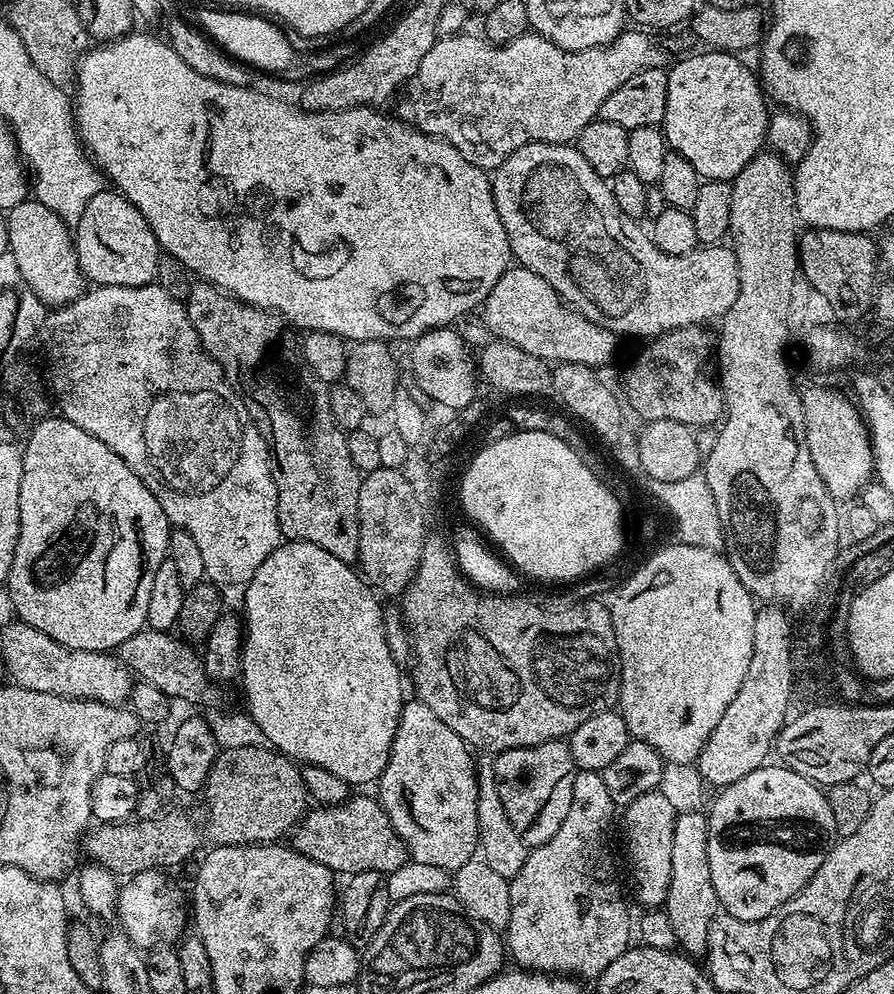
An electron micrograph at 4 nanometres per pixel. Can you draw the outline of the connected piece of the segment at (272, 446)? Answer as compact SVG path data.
M207 282L191 285L186 307L202 346L214 357L224 377L240 393L252 421L268 444L272 477L278 490L278 526L281 537L285 541L301 540L322 546L322 550L334 554L334 558L355 565L360 559L358 494L362 473L350 458L344 429L338 426L338 422L334 422L334 414L330 414L329 385L308 369L299 351L284 352L284 336L280 331L286 328L286 324L277 313L266 308L255 308L253 304L237 300L224 289Z

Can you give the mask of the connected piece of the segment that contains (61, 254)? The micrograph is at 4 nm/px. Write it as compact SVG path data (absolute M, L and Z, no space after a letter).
M29 198L7 209L10 242L8 252L20 271L20 279L31 295L40 299L45 306L68 304L86 290L84 272L78 266L74 232L68 223L50 206Z

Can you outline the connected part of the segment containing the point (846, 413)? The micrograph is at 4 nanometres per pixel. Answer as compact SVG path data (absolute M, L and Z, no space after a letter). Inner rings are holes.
M812 388L802 396L804 421L806 422L806 442L810 446L810 458L818 470L818 478L826 482L826 490L838 502L848 502L859 497L860 491L873 479L872 439L868 437L868 426L860 409L851 395L843 396L836 388Z

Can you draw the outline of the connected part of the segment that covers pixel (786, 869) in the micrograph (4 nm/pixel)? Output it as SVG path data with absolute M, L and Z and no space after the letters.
M776 762L765 763L764 767L746 774L746 778L738 778L738 782L734 782L728 788L723 789L717 796L720 797L713 802L712 809L707 809L706 812L708 818L710 878L714 881L714 890L720 899L721 909L727 915L738 918L742 922L761 920L770 914L774 914L774 910L778 910L787 900L797 896L806 886L806 882L810 882L810 878L814 878L814 870L818 870L818 866L822 866L826 854L832 849L836 827L834 826L834 814L830 810L830 802L825 789L821 785L813 784L802 774L798 774Z

